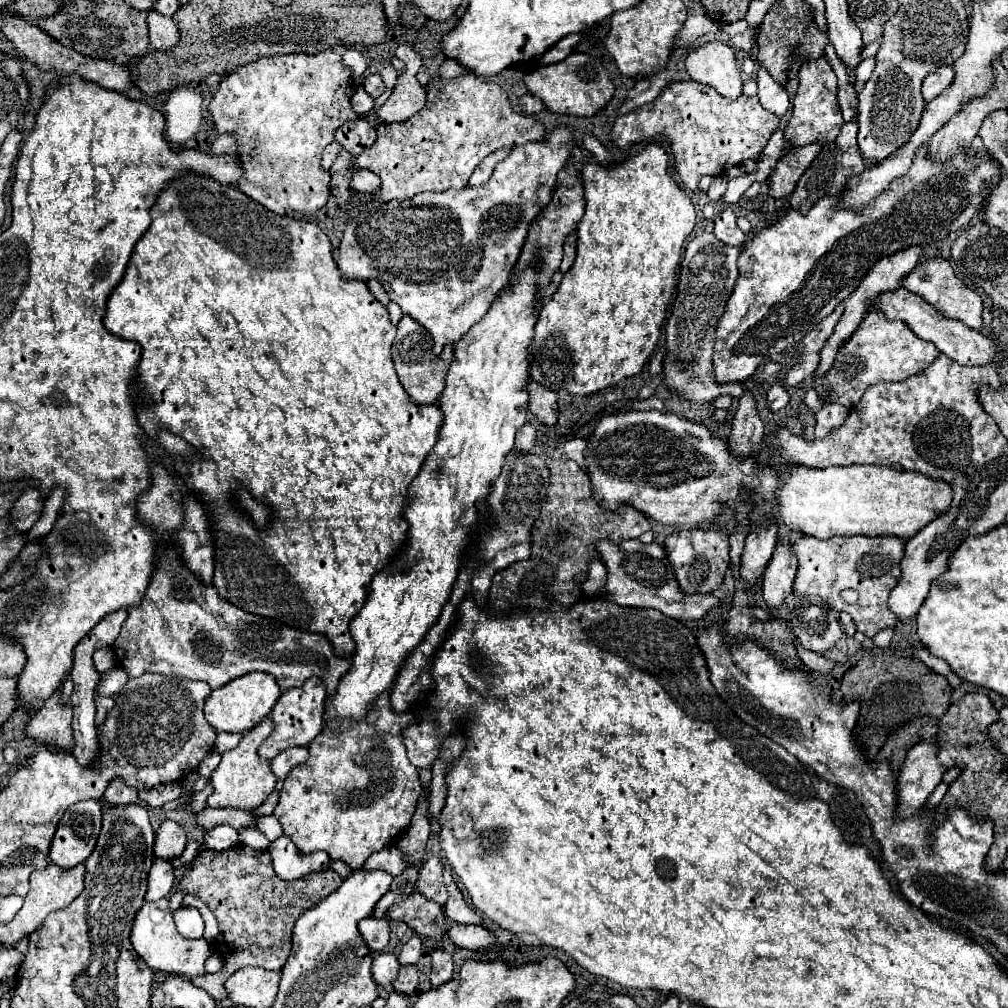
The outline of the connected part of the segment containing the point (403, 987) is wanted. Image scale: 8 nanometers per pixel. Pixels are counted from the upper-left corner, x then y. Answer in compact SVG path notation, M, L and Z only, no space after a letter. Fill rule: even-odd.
M416 966L401 967L398 972L396 982L392 984L394 990L404 992L404 994L412 994L418 990L419 970Z

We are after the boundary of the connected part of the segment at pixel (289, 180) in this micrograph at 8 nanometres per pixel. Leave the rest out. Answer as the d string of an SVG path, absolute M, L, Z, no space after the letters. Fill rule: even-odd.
M334 50L316 56L262 56L246 66L240 66L234 74L226 76L218 84L218 90L212 96L208 110L220 134L232 132L238 136L238 156L244 166L244 174L238 180L238 188L264 208L280 216L288 214L288 210L314 214L316 210L326 206L330 198L330 174L320 168L320 154L324 146L332 142L332 134L338 126L358 118L358 114L350 106L350 96L350 70L342 66L342 56Z

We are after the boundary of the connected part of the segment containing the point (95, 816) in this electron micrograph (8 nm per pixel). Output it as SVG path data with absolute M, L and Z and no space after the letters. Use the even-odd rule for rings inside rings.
M84 800L70 806L52 840L50 862L60 868L74 868L82 864L94 850L102 826L102 812L98 800Z

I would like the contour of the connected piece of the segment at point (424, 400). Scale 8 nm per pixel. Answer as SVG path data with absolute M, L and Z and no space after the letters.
M404 316L398 322L398 336L392 344L392 360L394 360L394 368L398 372L400 384L404 386L410 400L414 400L416 404L434 404L438 400L438 396L444 388L444 378L448 372L448 366L452 362L452 360L444 360L442 356L434 356L432 346L434 346L434 342L430 340L430 334L414 318Z

